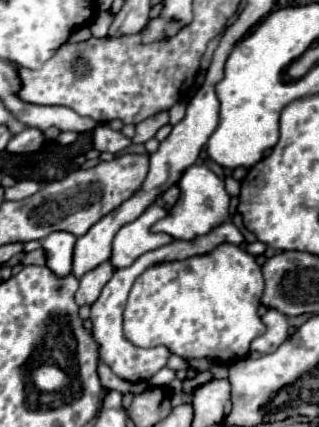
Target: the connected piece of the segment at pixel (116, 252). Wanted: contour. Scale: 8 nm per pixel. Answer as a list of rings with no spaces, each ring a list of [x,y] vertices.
[[[154,202],[154,206],[150,206],[150,210],[144,210],[134,222],[122,226],[114,236],[110,262],[116,268],[126,268],[138,256],[152,252],[164,244],[170,244],[174,238],[164,232],[152,232],[154,222],[162,220],[164,216],[168,216],[168,208]]]

